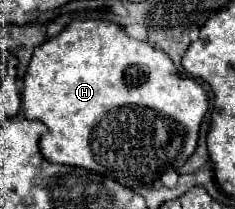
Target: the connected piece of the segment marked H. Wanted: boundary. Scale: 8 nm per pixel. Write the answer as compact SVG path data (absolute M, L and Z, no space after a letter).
M83 19L83 21L71 21L55 39L49 39L47 43L39 45L33 53L33 59L29 63L27 75L25 75L25 87L23 87L23 109L25 109L25 117L27 119L37 119L43 121L47 125L47 133L41 137L39 141L39 149L43 153L43 157L51 163L63 163L63 165L73 165L73 167L83 167L89 171L95 171L103 177L109 177L113 181L117 181L119 185L125 187L139 187L139 185L149 185L153 181L157 181L167 169L179 169L187 163L187 159L195 153L197 149L197 141L199 141L199 127L201 121L209 109L209 95L207 91L191 77L181 77L175 69L175 65L171 63L171 59L161 51L155 49L149 43L137 41L133 37L129 37L121 25L111 23L111 21L101 21L101 19Z

